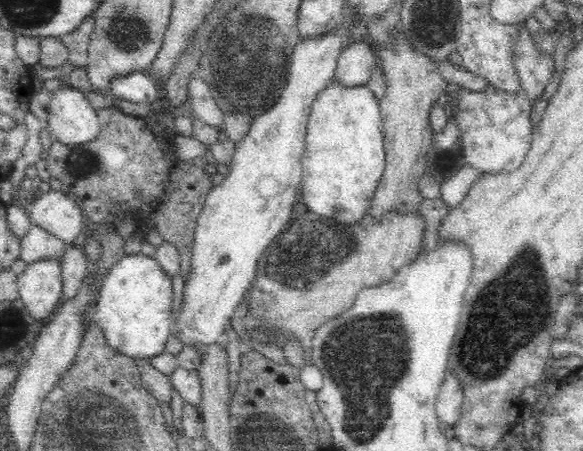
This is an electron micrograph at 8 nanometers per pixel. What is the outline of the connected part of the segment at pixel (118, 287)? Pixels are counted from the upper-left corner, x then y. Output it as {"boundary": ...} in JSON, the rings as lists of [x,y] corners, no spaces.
{"boundary":[[[132,253],[120,256],[106,274],[101,285],[96,317],[93,322],[102,326],[110,344],[126,354],[153,357],[165,349],[171,335],[174,303],[173,275],[152,253]]]}

